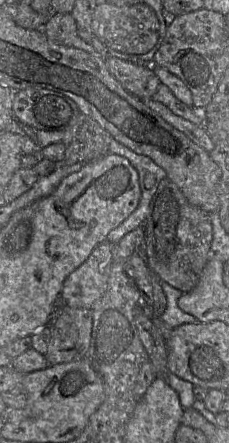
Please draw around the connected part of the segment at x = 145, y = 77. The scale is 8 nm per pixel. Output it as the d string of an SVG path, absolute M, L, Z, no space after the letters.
M116 57L106 58L110 73L130 94L142 99L153 99L161 84L153 65L137 64Z

